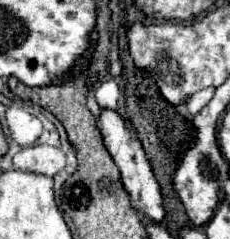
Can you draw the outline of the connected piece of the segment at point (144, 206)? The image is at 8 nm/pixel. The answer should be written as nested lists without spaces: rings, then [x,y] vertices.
[[[102,108],[102,114],[98,118],[98,128],[102,132],[104,138],[104,146],[110,152],[114,164],[118,166],[120,174],[122,174],[122,184],[132,200],[132,206],[136,210],[140,210],[150,222],[160,222],[164,218],[164,206],[162,206],[162,194],[160,194],[160,186],[154,180],[154,172],[150,166],[150,160],[144,154],[144,148],[138,140],[138,134],[134,132],[132,124],[126,122],[116,110],[108,110]]]

